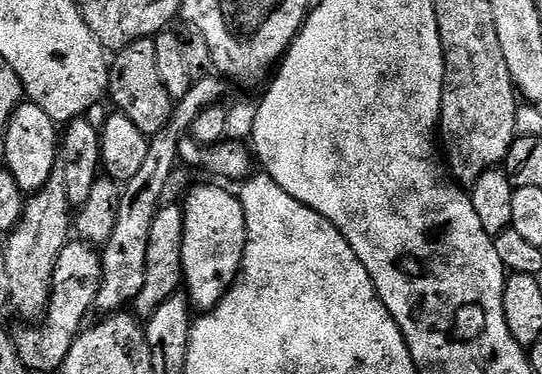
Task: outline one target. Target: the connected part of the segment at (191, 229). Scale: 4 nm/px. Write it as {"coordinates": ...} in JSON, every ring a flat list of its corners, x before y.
{"coordinates":[[220,184,197,185,183,200,185,222,183,223,183,259,181,260,185,292,190,304,198,312,209,312,225,297,226,291,235,282,240,272,246,249,246,216,240,198,229,193]]}

